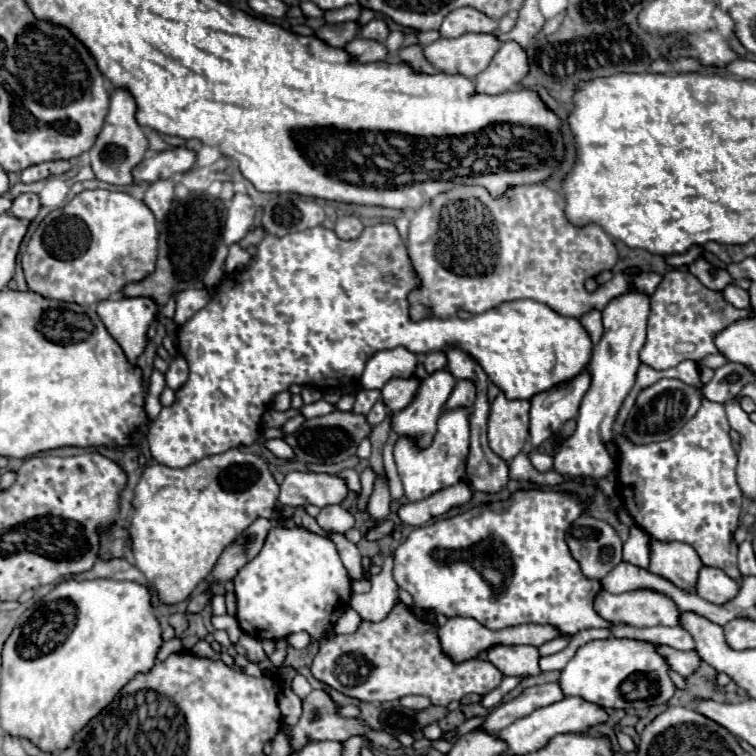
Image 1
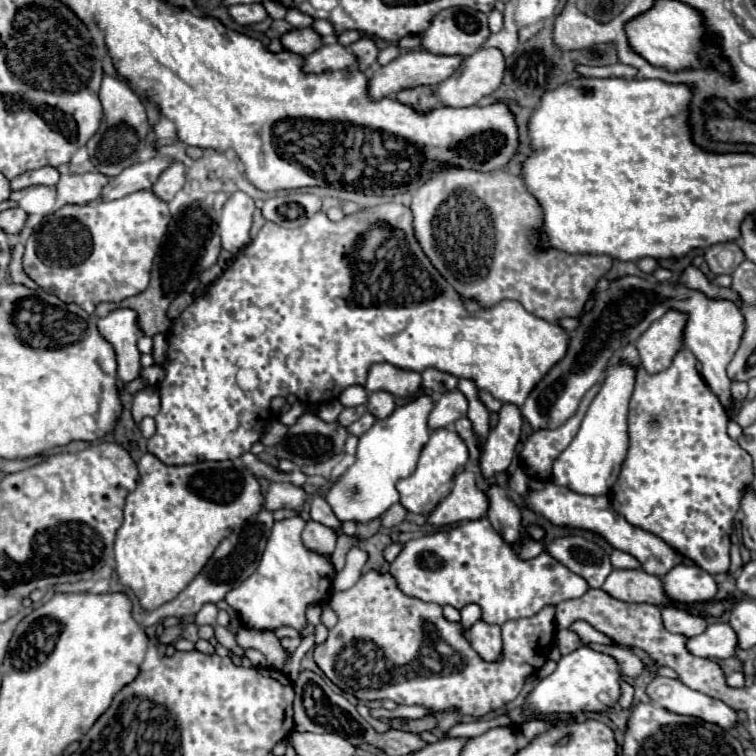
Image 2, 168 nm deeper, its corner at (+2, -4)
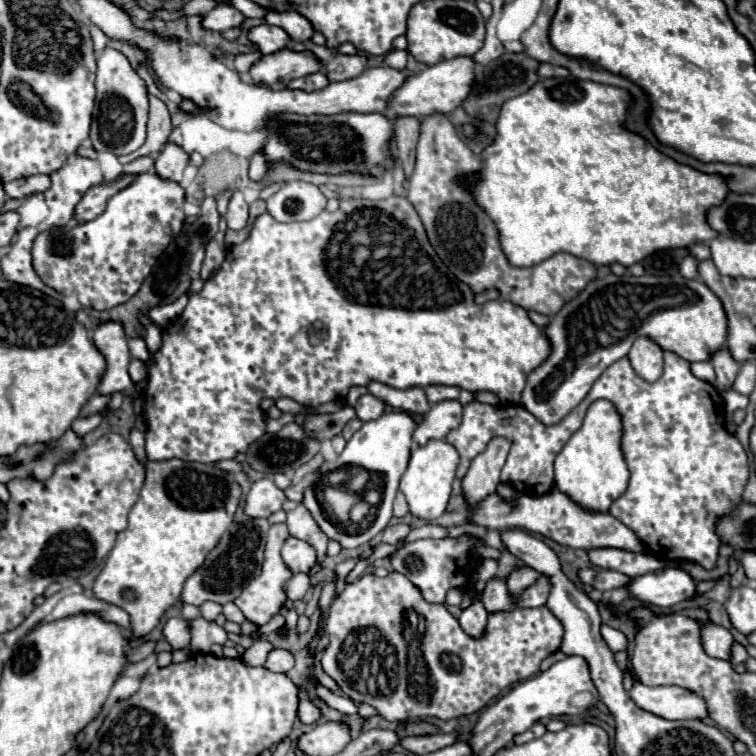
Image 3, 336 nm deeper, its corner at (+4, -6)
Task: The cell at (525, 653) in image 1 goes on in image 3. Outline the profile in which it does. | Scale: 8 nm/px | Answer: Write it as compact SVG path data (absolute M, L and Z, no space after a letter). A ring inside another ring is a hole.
M476 601L468 609L464 609L460 615L460 627L464 629L464 633L468 633L474 639L484 637L486 623L488 623L488 613L486 613L482 601Z

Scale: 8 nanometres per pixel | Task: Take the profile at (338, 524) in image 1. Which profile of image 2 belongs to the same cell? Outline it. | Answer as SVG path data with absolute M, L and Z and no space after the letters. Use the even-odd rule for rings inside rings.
M308 521L302 531L302 543L318 555L330 555L336 545L336 533L316 521Z

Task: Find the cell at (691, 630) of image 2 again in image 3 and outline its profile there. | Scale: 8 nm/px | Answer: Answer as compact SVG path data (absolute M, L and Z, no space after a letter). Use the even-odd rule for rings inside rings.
M696 619L698 627L700 627L700 641L704 651L710 657L718 657L718 659L730 659L730 645L734 641L734 637L730 635L730 631L726 631L724 627L712 623L710 619Z

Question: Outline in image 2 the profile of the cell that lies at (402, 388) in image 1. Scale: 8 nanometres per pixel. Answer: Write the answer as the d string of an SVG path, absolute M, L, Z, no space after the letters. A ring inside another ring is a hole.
M386 391L370 393L368 413L372 413L376 419L388 417L394 411L394 407L396 407L396 403L394 403L394 397L390 397L390 393L386 393Z

